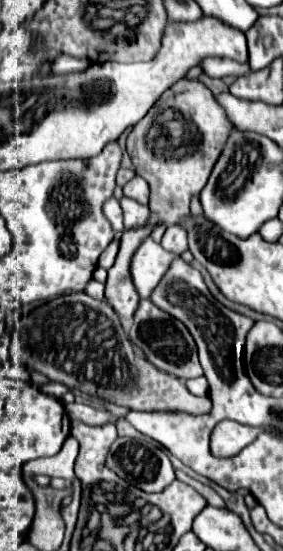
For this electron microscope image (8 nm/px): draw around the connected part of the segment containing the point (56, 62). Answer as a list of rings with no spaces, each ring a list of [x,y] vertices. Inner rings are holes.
[[[62,54],[52,60],[51,65],[52,74],[68,74],[85,70],[91,65],[91,62],[87,59],[76,59]]]

